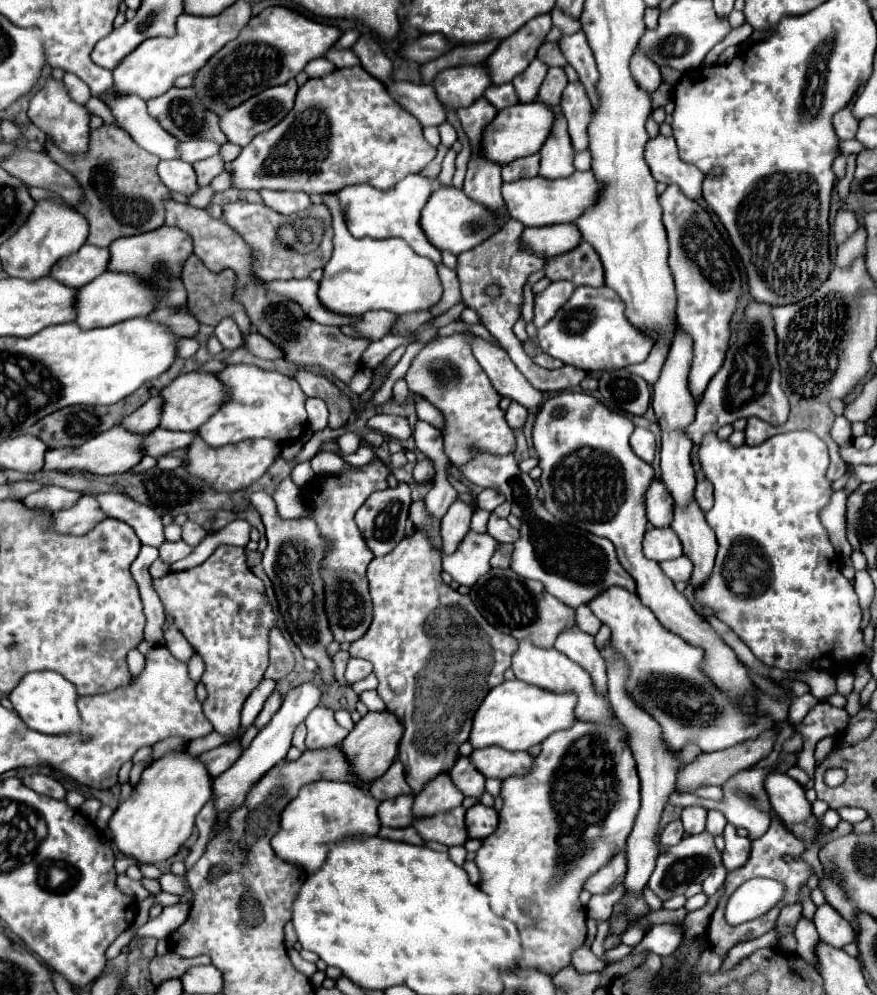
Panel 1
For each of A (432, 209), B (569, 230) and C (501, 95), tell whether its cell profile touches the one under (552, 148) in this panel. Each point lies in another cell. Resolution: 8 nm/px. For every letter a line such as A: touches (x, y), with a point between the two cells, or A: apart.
A: apart
B: apart
C: apart

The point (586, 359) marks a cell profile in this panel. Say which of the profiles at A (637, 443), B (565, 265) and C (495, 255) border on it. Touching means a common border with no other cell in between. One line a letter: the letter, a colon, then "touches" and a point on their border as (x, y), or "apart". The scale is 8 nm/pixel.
A: apart
B: touches (589, 286)
C: touches (577, 367)

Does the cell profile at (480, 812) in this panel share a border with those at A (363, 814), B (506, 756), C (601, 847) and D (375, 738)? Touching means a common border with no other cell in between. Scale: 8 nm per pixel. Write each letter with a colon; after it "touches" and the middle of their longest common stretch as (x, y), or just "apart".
A: apart
B: apart
C: touches (495, 828)
D: apart

